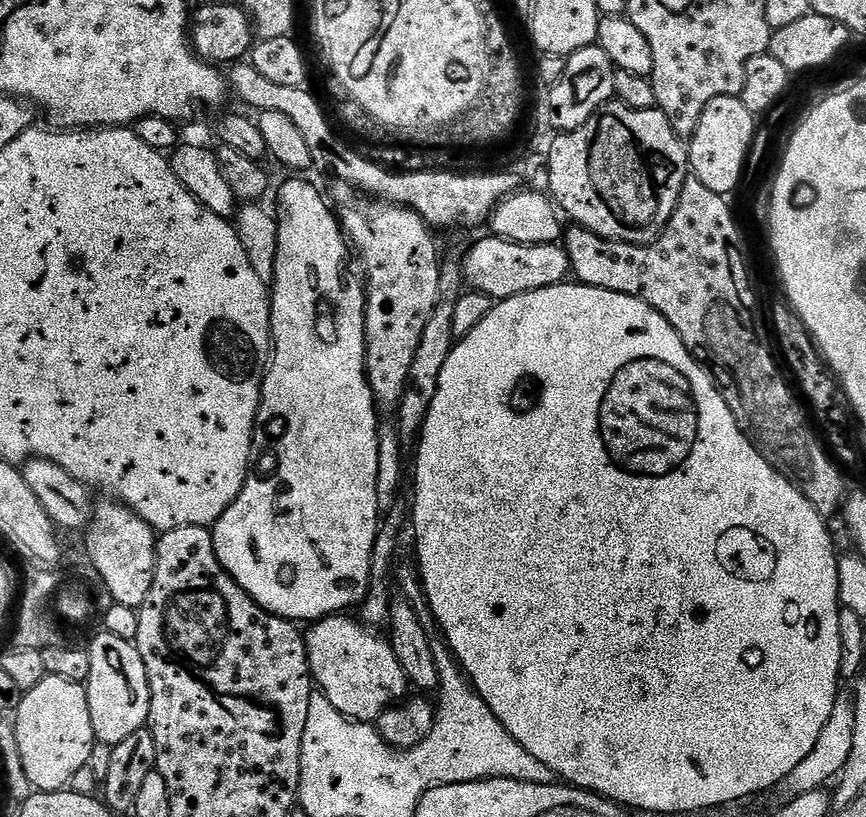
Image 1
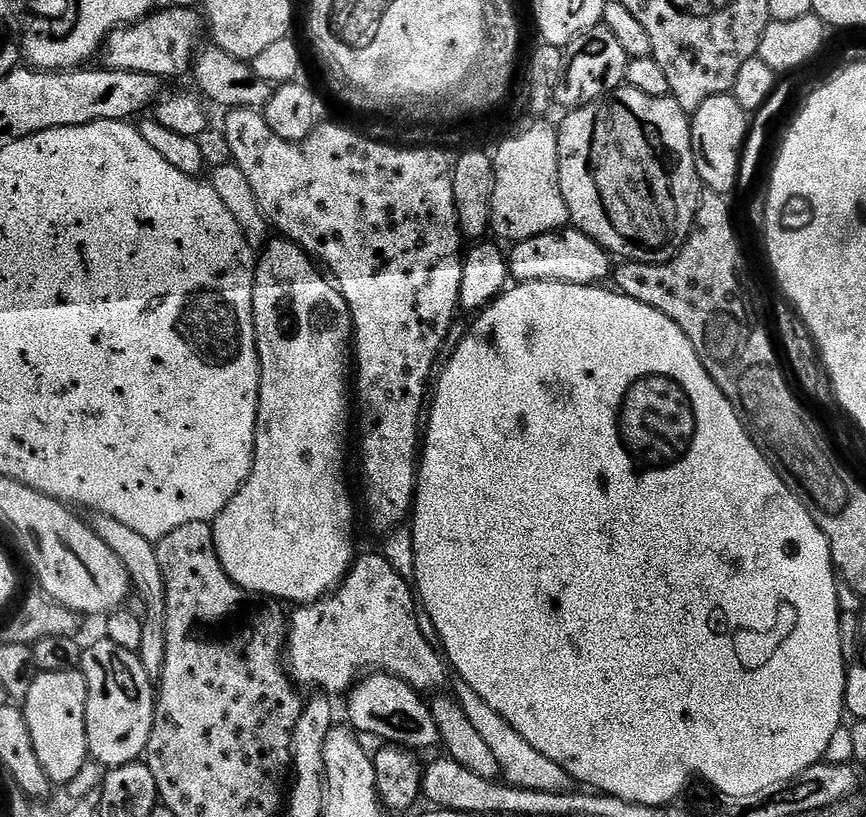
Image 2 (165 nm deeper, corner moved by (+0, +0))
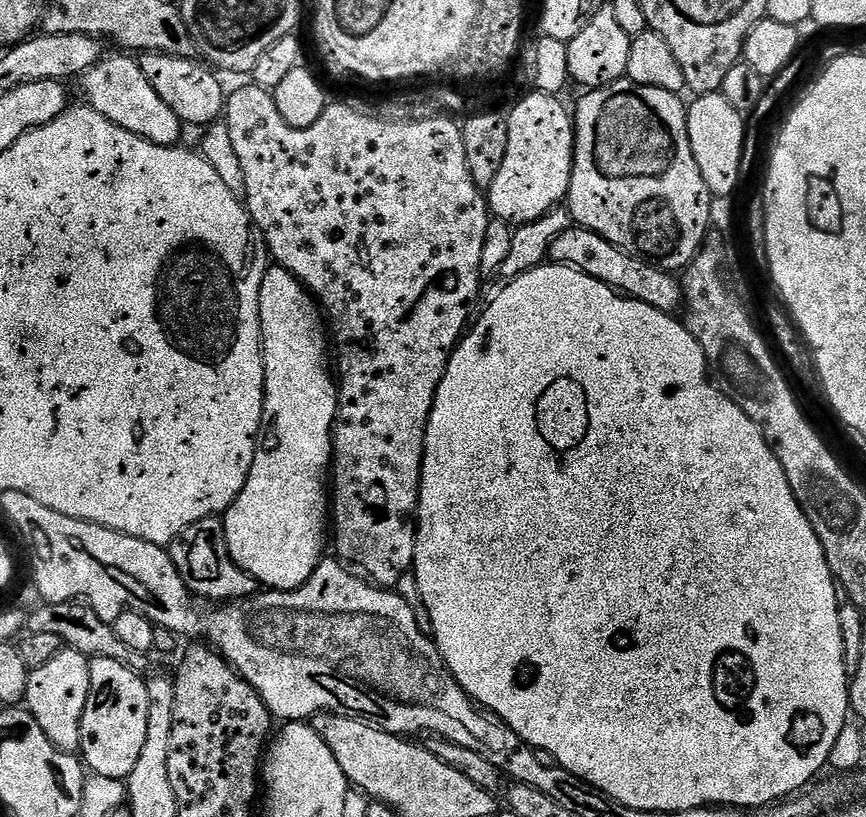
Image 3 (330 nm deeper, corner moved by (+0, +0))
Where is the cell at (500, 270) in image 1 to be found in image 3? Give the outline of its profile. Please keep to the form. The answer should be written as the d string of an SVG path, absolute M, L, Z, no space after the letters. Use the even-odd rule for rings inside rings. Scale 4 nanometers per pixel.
M570 226L554 242L550 253L551 263L566 264L569 268L576 268L588 276L609 284L617 292L644 304L654 306L659 312L675 313L682 304L682 284L671 272L647 264L636 256L616 248L606 238L594 234L590 230L579 226Z

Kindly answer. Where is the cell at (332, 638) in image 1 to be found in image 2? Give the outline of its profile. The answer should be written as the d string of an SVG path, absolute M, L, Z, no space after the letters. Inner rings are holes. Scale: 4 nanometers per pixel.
M368 674L347 693L348 720L357 733L377 736L380 742L409 750L437 747L440 744L438 726L432 717L432 709L422 701L421 693L406 681L387 674Z

